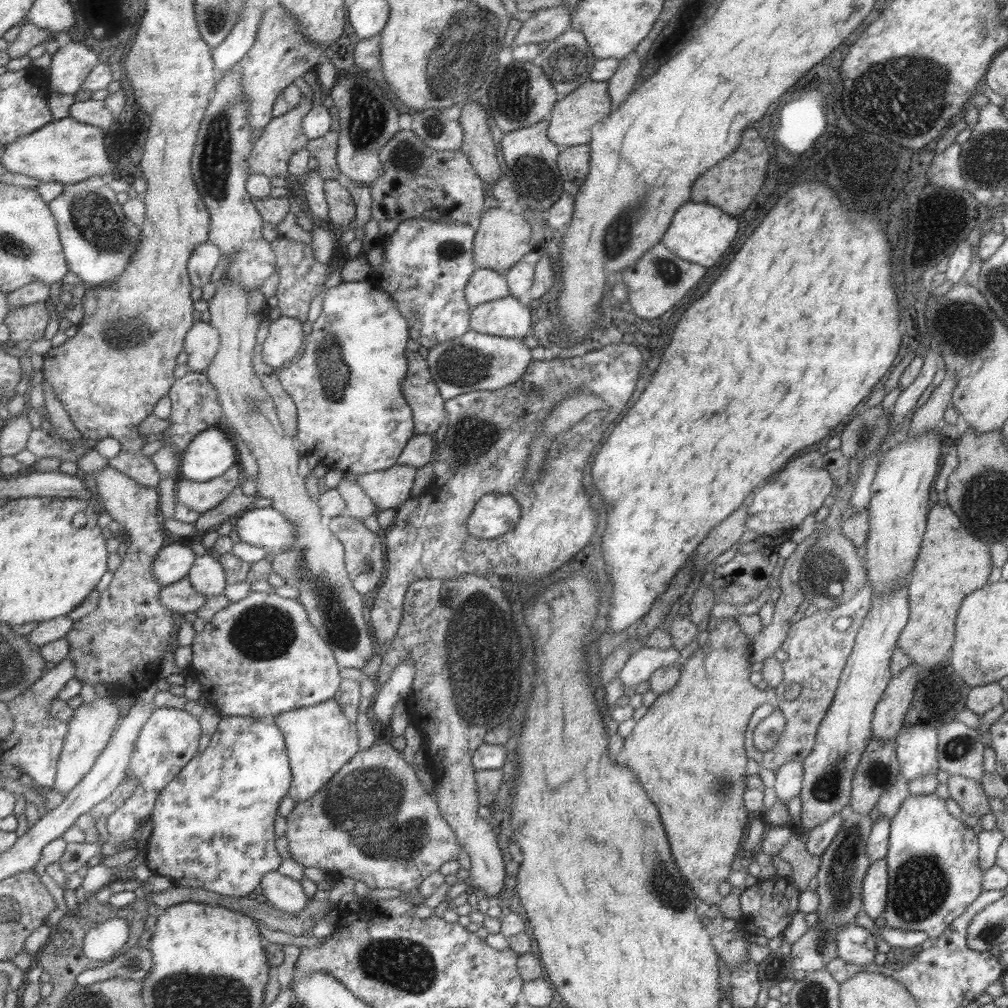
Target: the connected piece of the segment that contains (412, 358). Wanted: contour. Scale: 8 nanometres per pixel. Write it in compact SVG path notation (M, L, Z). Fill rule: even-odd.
M406 350L407 370L400 381L400 391L413 416L413 435L431 436L441 424L446 424L444 400L427 369L426 361L418 354Z

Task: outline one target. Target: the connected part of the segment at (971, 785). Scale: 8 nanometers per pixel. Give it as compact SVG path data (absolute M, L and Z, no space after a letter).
M958 775L948 776L947 789L951 798L965 816L977 816L981 819L985 814L989 814L988 797L984 794L981 784L969 778Z

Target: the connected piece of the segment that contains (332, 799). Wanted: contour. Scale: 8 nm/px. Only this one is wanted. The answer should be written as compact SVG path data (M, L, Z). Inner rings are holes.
M377 741L367 749L358 750L311 798L295 803L285 820L290 858L297 864L362 880L370 889L396 888L401 894L407 893L444 862L457 860L459 856L460 845L453 830L440 816L436 802L420 786L413 765L408 766L403 755L387 742Z

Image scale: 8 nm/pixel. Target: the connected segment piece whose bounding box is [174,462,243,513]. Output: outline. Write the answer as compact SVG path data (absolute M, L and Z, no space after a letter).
M238 462L230 466L221 476L212 478L207 482L178 477L176 480L176 502L203 513L217 506L234 486L243 480L242 470Z

